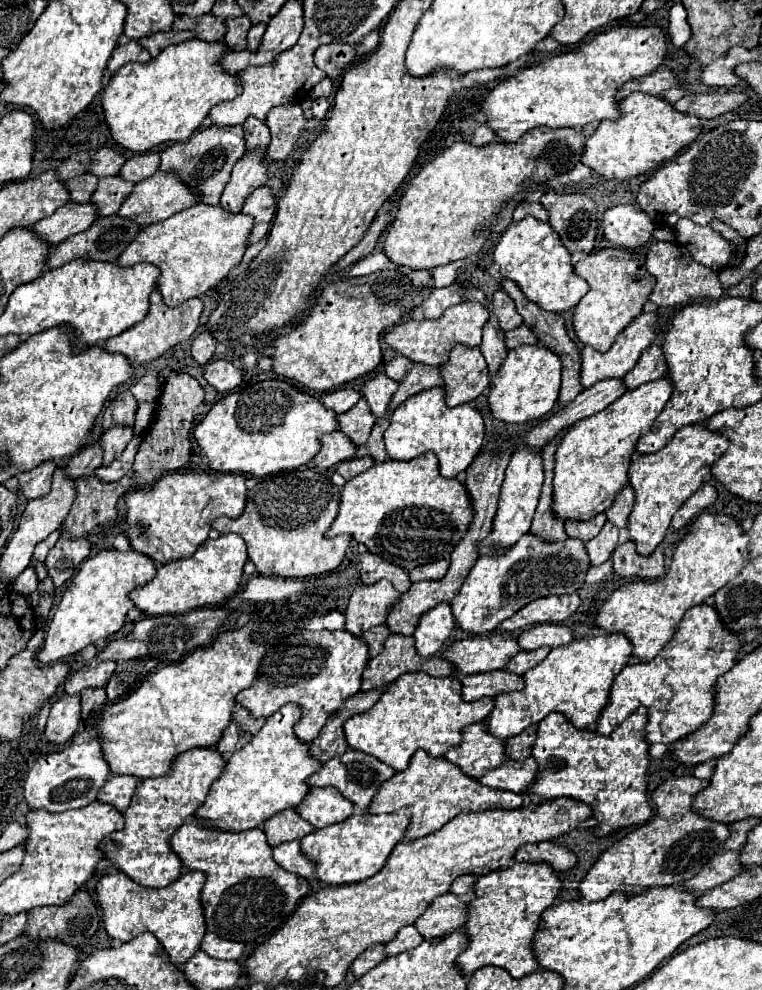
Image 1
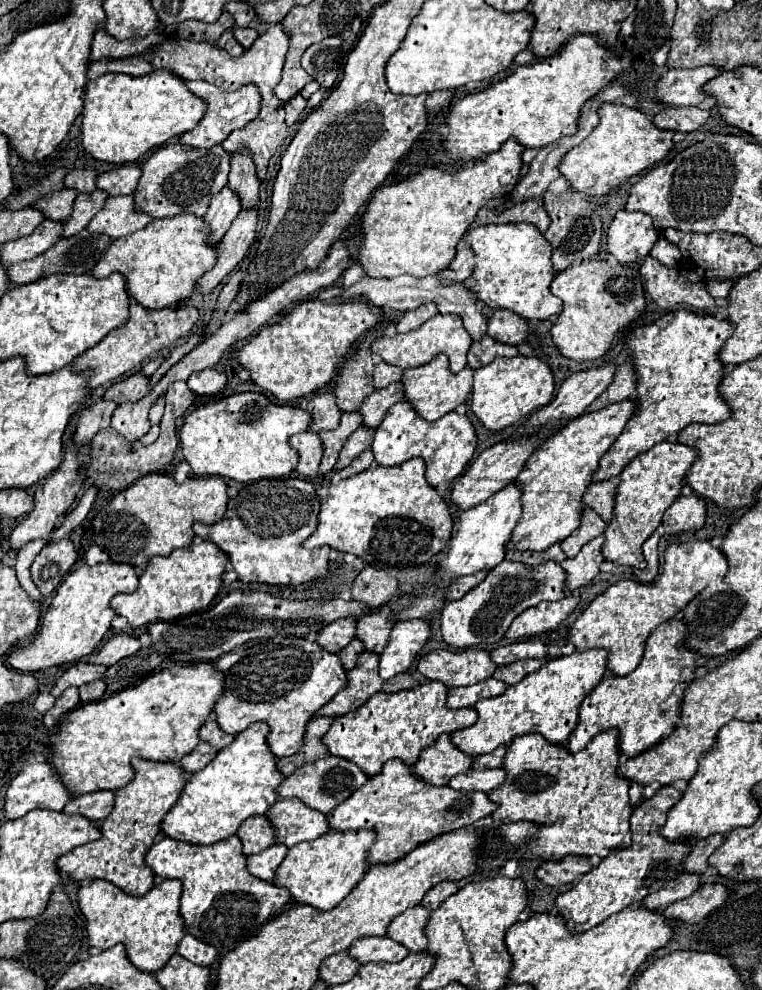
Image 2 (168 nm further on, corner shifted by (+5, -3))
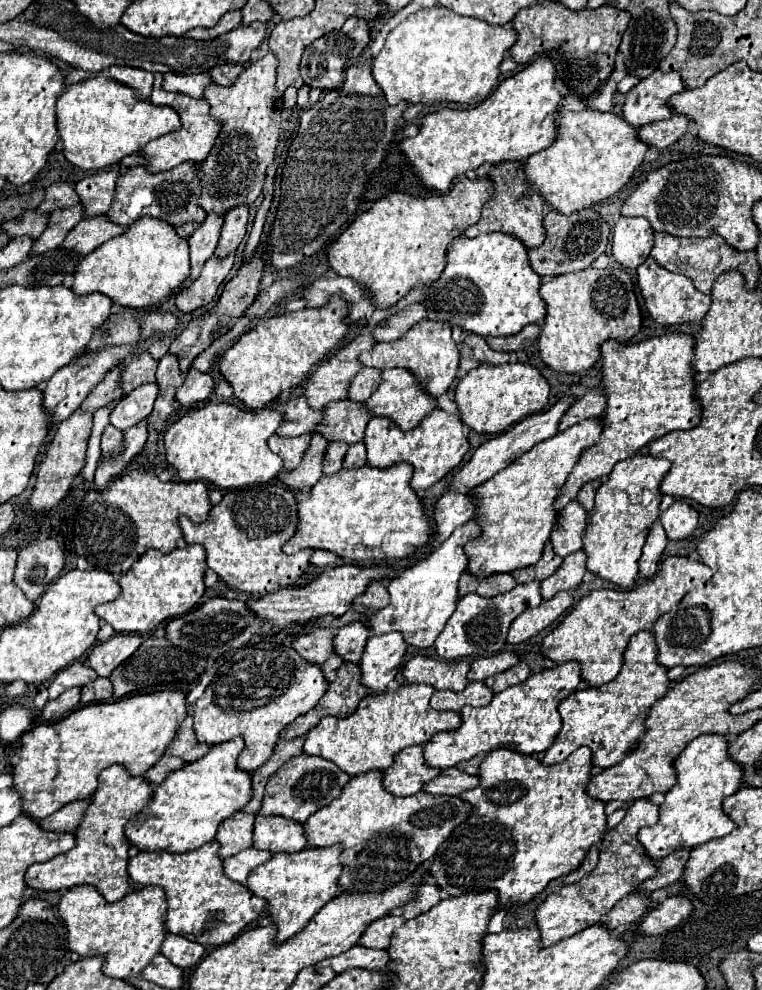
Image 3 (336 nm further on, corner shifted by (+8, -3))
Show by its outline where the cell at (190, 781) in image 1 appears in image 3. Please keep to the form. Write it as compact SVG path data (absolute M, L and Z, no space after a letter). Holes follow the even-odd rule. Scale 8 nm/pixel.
M112 765L102 771L100 785L92 795L92 803L76 829L76 847L56 855L46 863L30 865L26 871L26 883L38 891L60 891L74 885L94 885L106 897L106 901L120 901L130 889L128 877L128 851L130 841L124 833L124 827L134 819L146 805L152 801L154 787L142 775L130 775L126 767Z

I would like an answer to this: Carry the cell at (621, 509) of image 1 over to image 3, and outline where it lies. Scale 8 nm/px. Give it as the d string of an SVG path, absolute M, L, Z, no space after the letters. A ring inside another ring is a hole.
M590 481L590 483L586 483L586 485L580 489L580 493L578 493L578 497L576 497L576 501L578 501L588 513L594 509L594 495L596 495L598 487L600 487L600 481Z

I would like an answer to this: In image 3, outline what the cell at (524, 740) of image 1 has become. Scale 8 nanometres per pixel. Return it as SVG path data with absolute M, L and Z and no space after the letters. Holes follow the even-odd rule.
M476 755L476 757L472 757L472 759L464 761L464 763L458 763L456 767L458 767L460 771L464 771L464 773L478 775L478 771L480 771L480 763L484 761L484 757L486 757L486 755Z

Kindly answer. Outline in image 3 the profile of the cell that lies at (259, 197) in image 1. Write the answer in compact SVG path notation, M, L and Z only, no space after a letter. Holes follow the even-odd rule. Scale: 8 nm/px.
M230 253L226 257L212 255L206 261L200 277L194 279L188 287L184 287L184 291L180 291L176 295L176 305L182 313L200 309L214 299L220 283L226 279L226 275L230 273L230 269L234 265L234 255L236 253Z

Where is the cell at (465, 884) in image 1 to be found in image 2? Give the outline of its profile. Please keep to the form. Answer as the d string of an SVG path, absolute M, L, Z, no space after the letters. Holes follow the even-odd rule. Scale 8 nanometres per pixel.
M443 881L439 885L435 885L423 899L419 905L423 907L429 907L429 911L435 911L447 897L451 897L453 893L457 893L457 885L451 883L451 881Z

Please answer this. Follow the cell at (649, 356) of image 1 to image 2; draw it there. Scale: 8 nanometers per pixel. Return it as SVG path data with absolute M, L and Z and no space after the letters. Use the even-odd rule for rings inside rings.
M631 363L621 365L615 371L615 379L613 379L611 387L607 387L607 391L603 391L603 395L599 395L599 399L595 399L595 403L591 403L591 407L587 407L587 413L599 411L601 407L607 407L607 405L613 405L613 403L619 403L625 399L631 399L635 395L635 385L637 383L635 383L633 365Z

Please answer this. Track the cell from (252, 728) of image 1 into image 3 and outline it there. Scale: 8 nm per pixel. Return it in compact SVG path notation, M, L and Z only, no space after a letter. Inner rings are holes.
M188 715L188 719L184 721L184 727L178 731L176 739L168 747L168 753L176 755L176 757L182 757L186 763L198 761L200 757L204 757L214 747L214 745L208 745L208 743L200 743L196 739L196 733L194 733L192 725L194 725L194 719Z

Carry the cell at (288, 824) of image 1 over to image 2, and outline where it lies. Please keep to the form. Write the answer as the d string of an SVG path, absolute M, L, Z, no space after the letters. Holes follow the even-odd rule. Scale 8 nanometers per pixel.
M263 815L247 819L247 823L243 823L243 827L239 827L237 837L241 839L245 855L259 853L259 851L263 851L275 843L273 827L267 819L263 819Z

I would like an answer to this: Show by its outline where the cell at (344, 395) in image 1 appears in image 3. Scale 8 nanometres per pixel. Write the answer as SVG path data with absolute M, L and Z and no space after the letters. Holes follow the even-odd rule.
M306 397L290 399L284 405L284 425L280 427L278 435L298 437L304 433L312 433L316 425L320 425L320 419L324 419L324 413L312 409L306 403Z

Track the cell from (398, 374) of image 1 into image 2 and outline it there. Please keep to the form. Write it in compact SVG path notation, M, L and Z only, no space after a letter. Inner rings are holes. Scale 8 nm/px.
M385 361L377 363L375 365L375 371L373 371L373 387L375 389L383 389L395 381L401 379L401 369L395 367L395 365L389 365Z

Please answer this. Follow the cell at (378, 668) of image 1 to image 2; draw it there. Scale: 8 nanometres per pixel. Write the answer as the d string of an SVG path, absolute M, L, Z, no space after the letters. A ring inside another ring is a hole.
M367 651L361 653L355 669L347 671L347 687L339 691L327 705L323 705L313 717L339 717L359 709L371 699L371 695L379 691L397 693L417 685L417 681L409 673L401 673L389 681L383 681L377 673L379 669L377 665L379 665L379 655Z

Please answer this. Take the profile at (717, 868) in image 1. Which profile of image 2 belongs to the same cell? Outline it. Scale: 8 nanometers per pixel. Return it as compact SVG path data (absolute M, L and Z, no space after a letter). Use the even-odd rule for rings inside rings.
M681 873L677 879L667 883L667 887L655 891L655 895L647 895L647 899L641 901L643 907L649 907L649 911L661 911L663 907L689 897L699 887L699 875Z

